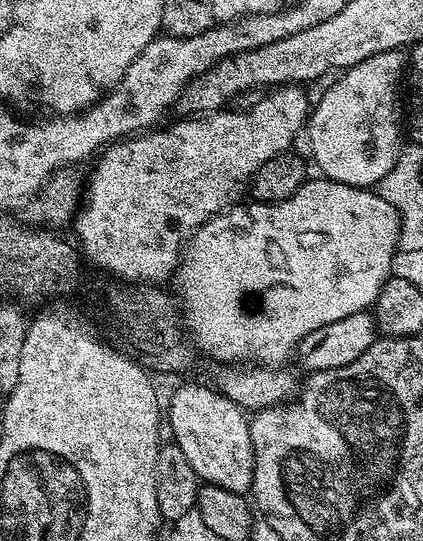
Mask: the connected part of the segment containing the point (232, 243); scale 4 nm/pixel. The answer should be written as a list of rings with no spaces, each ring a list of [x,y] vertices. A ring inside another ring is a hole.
[[[309,178],[304,185],[290,198],[277,204],[261,204],[259,202],[241,202],[226,208],[217,216],[211,216],[201,228],[197,228],[188,237],[180,257],[180,263],[174,273],[176,292],[182,305],[182,320],[190,333],[197,349],[204,352],[212,360],[220,360],[224,366],[280,366],[284,360],[284,352],[288,352],[299,345],[306,334],[327,326],[330,322],[338,322],[338,318],[346,318],[349,314],[358,314],[371,309],[380,296],[382,286],[392,276],[392,260],[395,258],[400,242],[400,214],[386,198],[380,196],[379,191],[366,188],[346,186],[342,182],[334,182],[327,178]]]

